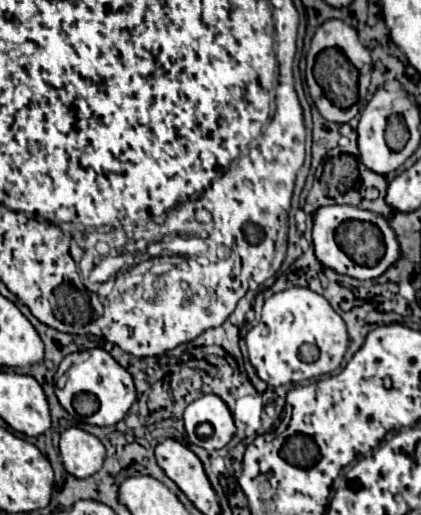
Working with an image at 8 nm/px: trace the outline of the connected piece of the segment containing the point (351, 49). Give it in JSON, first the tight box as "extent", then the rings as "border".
{"extent":[308,20,371,113],"border":[[[327,20],[321,24],[313,36],[308,59],[314,59],[319,52],[327,48],[339,48],[349,62],[359,70],[359,101],[353,106],[352,113],[358,111],[361,104],[366,103],[371,82],[371,56],[369,50],[357,38],[357,30],[347,26],[343,20]]]}

